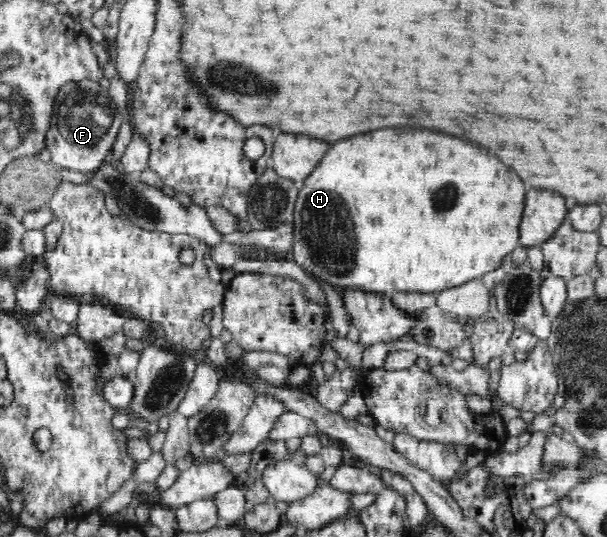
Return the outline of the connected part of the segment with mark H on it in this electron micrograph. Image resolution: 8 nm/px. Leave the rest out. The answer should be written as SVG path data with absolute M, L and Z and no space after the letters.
M378 129L374 133L364 133L364 135L334 143L328 149L326 157L320 161L320 165L314 169L313 173L310 173L303 182L303 186L299 188L292 217L294 262L333 287L341 286L368 293L395 291L436 294L472 279L481 278L485 273L498 269L504 257L511 254L519 242L525 248L542 246L554 236L557 227L565 220L566 213L564 199L558 193L540 191L540 189L532 189L526 193L520 177L512 169L502 165L500 159L490 155L486 149L478 149L476 145L468 141L462 141L444 133L432 133L426 129L424 131L422 129Z

